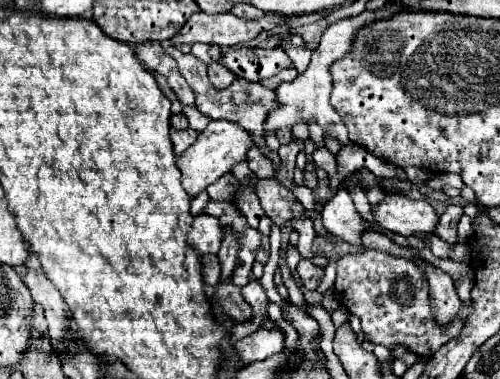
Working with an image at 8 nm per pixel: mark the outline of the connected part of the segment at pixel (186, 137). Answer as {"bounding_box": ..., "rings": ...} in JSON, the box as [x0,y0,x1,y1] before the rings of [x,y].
{"bounding_box":[172,128,198,158],"rings":[[[172,128],[172,142],[174,142],[176,158],[180,158],[182,152],[186,152],[186,148],[190,148],[196,138],[198,138],[198,132],[192,128],[186,128],[186,130],[174,130]]]}

